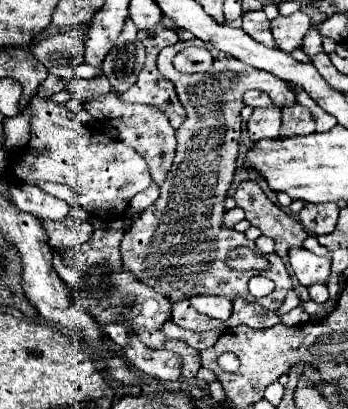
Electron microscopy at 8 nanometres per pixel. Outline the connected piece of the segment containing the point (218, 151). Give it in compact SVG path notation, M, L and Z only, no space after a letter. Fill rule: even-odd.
M192 38L188 42L164 48L158 56L158 70L166 76L178 90L178 98L184 104L186 120L176 130L176 158L174 166L168 172L164 184L160 186L158 200L144 210L138 220L134 220L132 228L124 234L120 244L122 268L130 268L130 272L156 288L156 292L170 298L170 304L178 304L182 300L190 300L192 296L208 294L208 296L226 296L236 300L238 296L246 302L258 302L266 310L276 310L284 302L292 282L286 272L286 267L281 258L274 252L266 254L264 258L270 262L270 268L264 270L234 270L226 264L228 252L232 252L242 240L242 246L252 248L252 240L246 240L244 234L236 230L222 228L222 202L226 198L226 190L230 188L236 158L238 158L238 140L240 140L240 110L242 110L242 94L250 88L260 88L270 94L272 102L278 108L296 104L296 90L290 88L286 80L272 76L270 72L256 70L246 66L244 62L236 60L234 56L224 56L224 52L212 48L204 40ZM184 46L204 46L214 56L214 68L204 74L180 74L172 66L172 58ZM252 276L270 276L276 284L274 292L266 298L254 298L248 292L248 280ZM168 280L168 284L160 282Z

